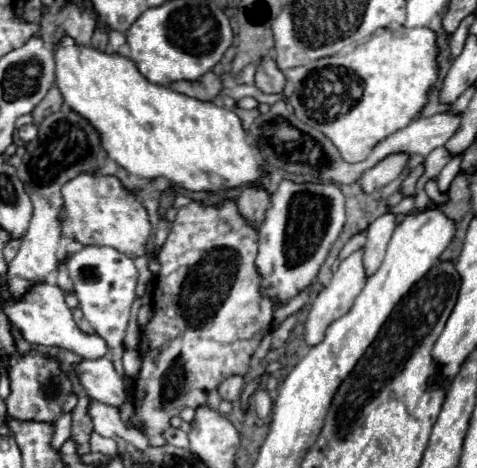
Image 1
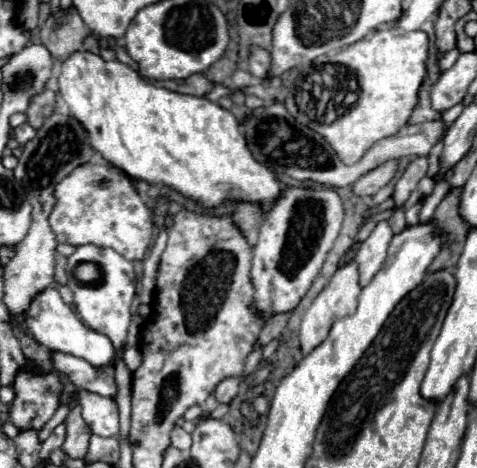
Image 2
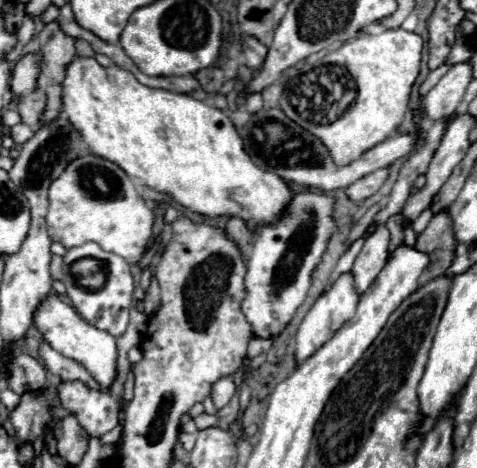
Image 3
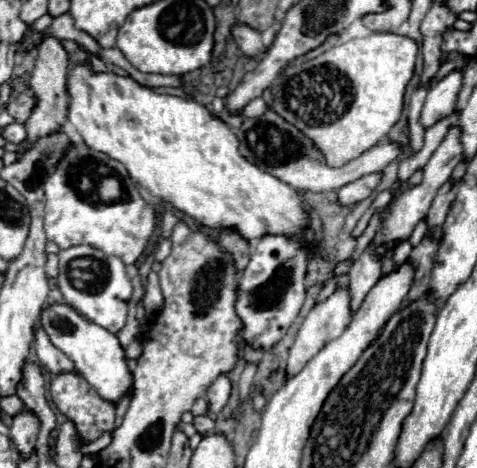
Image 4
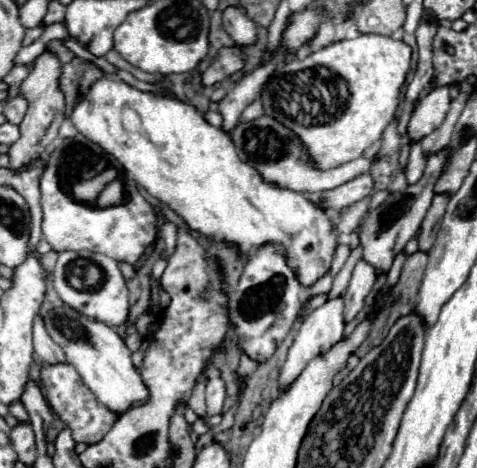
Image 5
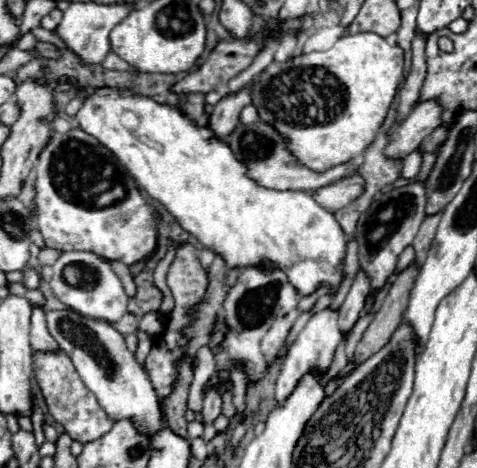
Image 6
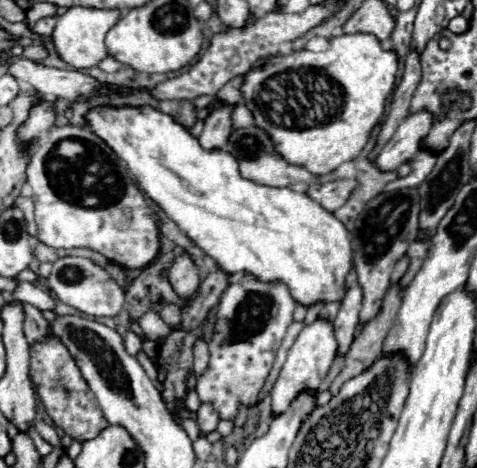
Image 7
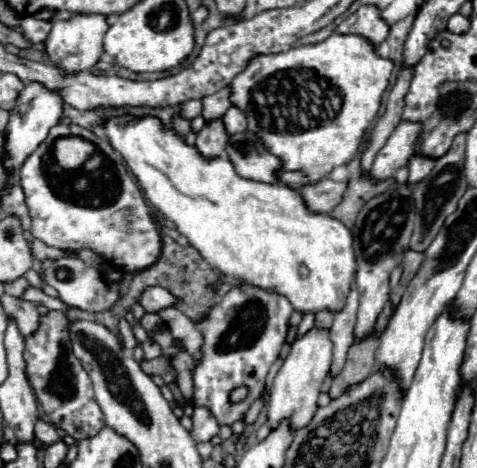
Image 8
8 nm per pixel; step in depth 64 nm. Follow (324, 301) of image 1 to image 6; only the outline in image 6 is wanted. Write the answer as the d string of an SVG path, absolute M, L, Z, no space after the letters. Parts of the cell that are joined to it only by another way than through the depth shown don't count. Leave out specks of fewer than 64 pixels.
M324 308L320 312L316 312L308 324L300 330L298 338L294 340L294 344L288 348L288 354L286 354L286 360L282 364L282 370L278 374L278 380L276 380L276 402L282 404L290 392L294 390L294 386L298 384L298 380L310 370L310 368L318 368L318 370L326 370L334 358L334 350L336 346L340 344L342 340L342 332L340 332L340 326L338 326L338 310L332 310L332 308Z

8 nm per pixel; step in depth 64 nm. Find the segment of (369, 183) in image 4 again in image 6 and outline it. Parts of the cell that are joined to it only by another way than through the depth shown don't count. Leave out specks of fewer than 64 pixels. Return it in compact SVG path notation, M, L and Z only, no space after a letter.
M352 174L352 176L340 180L340 182L332 184L332 186L320 188L318 192L312 194L312 198L322 208L326 208L330 212L336 212L336 210L348 206L350 202L354 202L356 198L360 198L362 192L364 192L364 186L366 186L364 178L360 174Z

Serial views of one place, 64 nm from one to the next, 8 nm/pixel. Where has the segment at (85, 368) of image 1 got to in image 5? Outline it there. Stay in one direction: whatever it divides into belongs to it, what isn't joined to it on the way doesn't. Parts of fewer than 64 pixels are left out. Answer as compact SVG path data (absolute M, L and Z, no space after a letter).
M36 316L34 320L34 352L36 356L44 362L44 364L60 364L66 362L64 350L48 336L44 322L40 316Z

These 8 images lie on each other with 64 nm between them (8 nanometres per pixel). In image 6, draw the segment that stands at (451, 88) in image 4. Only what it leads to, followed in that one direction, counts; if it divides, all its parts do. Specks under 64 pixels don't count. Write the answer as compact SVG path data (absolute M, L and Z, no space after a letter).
M440 100L418 102L404 120L404 124L398 128L390 146L386 148L386 156L404 158L412 150L418 150L420 142L442 124L442 112L444 106L440 104Z

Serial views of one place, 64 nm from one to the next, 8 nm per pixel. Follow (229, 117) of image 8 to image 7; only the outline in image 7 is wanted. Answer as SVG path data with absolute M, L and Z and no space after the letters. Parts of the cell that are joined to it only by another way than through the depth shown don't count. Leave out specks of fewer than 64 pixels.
M238 104L234 108L232 122L234 122L234 128L248 128L248 126L252 126L252 112L248 112L248 108L244 104Z

